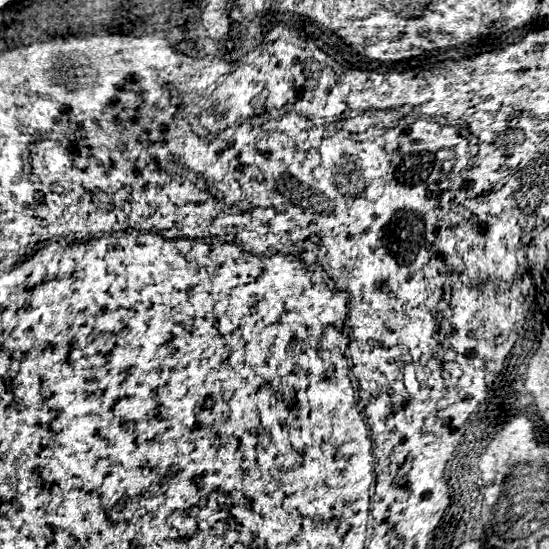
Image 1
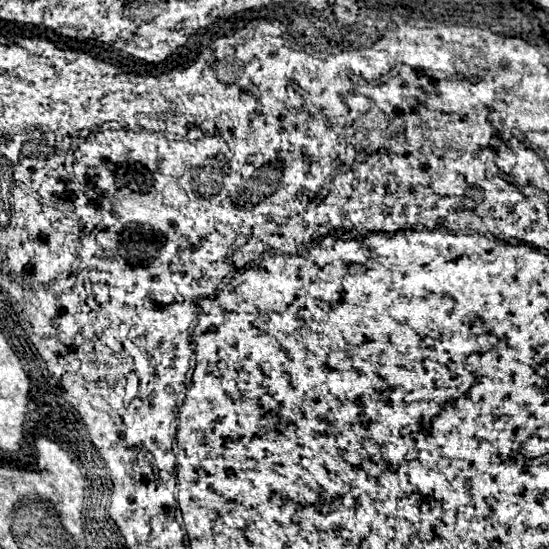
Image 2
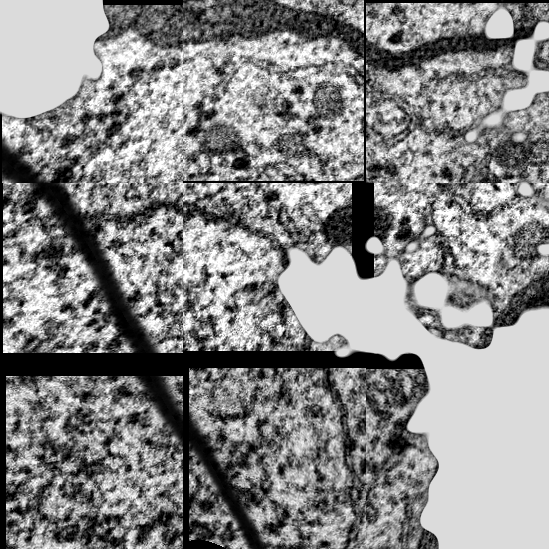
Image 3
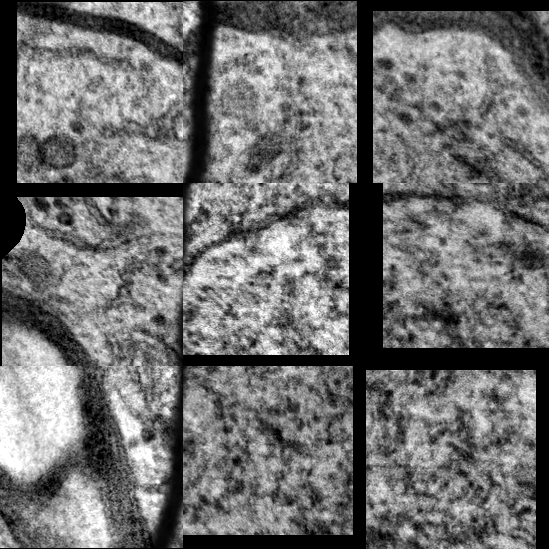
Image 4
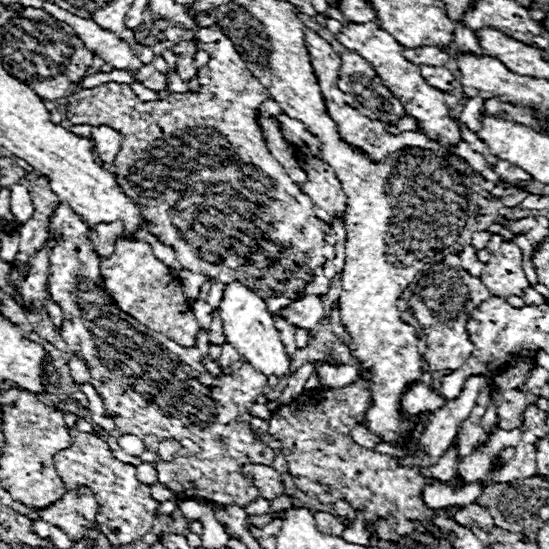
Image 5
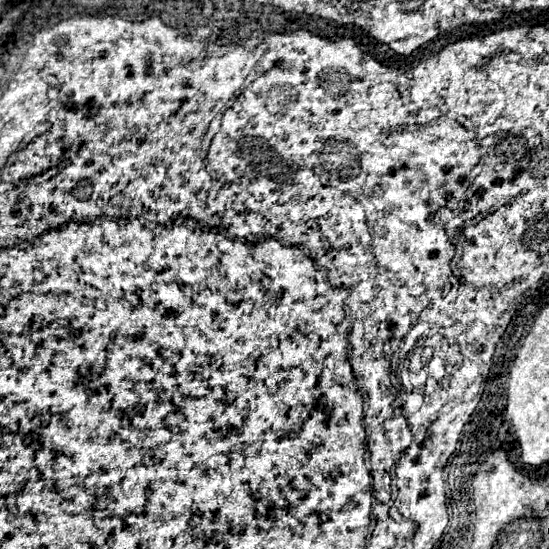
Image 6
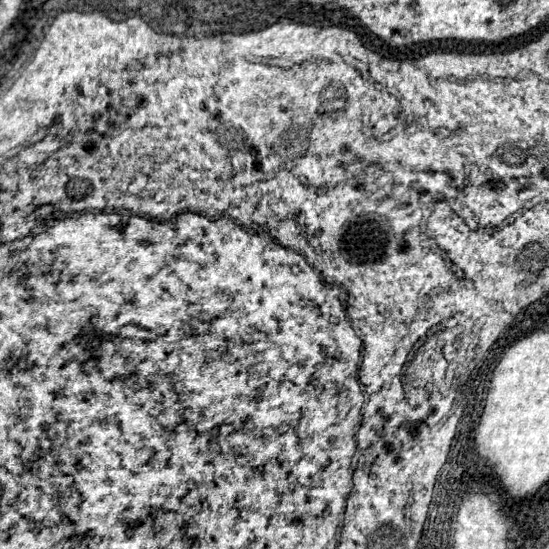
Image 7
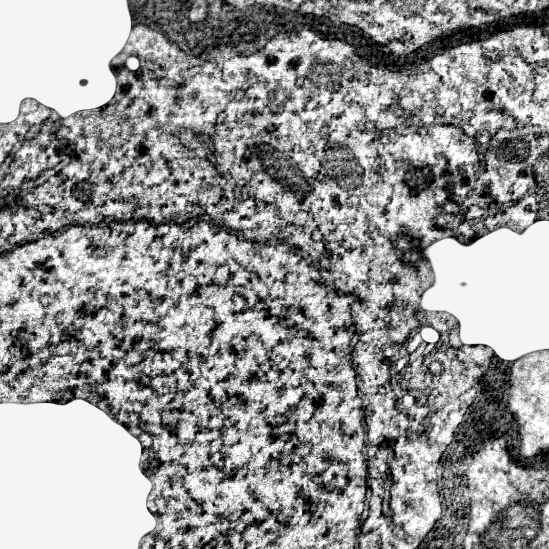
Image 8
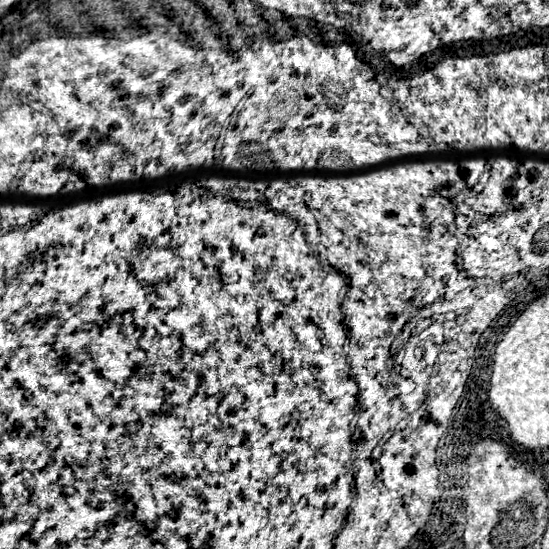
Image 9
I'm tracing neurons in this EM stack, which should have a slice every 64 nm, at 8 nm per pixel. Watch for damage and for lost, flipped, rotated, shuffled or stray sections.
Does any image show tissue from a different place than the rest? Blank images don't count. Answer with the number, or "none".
5

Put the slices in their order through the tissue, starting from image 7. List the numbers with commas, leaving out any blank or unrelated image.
7, 3, 4, 9, 6, 8, 2, 1

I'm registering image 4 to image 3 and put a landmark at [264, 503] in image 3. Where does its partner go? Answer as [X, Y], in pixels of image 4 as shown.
[244, 464]

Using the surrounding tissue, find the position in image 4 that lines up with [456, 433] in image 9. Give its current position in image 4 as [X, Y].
[114, 454]

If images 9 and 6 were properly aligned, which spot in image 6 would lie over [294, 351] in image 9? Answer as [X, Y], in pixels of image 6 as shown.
[296, 362]

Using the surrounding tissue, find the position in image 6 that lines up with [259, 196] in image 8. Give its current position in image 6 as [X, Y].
[249, 197]

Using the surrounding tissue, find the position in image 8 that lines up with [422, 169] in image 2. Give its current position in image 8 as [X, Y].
[129, 165]

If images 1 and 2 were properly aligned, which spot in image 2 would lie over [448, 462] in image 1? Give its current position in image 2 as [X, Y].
[110, 472]

